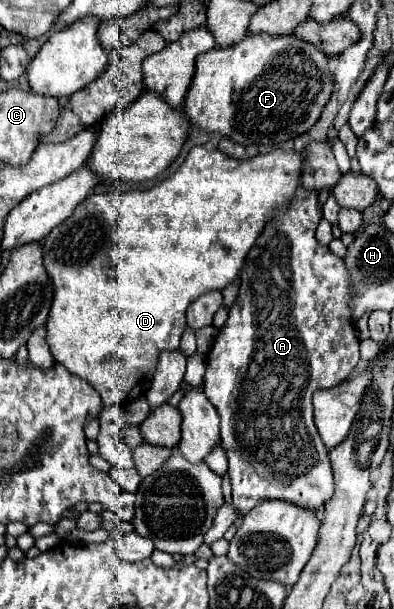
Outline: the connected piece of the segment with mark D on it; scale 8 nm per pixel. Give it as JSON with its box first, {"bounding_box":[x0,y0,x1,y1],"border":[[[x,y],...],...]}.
{"bounding_box":[42,146,302,406],"border":[[[194,146],[182,166],[164,182],[150,190],[134,190],[134,192],[110,192],[110,194],[92,194],[88,196],[70,218],[66,218],[62,224],[58,224],[44,240],[42,240],[42,252],[44,252],[44,268],[54,284],[54,300],[50,306],[50,314],[46,320],[46,332],[48,332],[48,346],[52,350],[52,356],[56,362],[66,366],[74,376],[86,380],[102,398],[104,406],[120,406],[126,404],[126,400],[136,400],[146,394],[150,388],[152,374],[158,364],[158,352],[162,350],[176,350],[180,344],[180,336],[186,328],[186,308],[190,302],[196,300],[196,296],[216,288],[222,290],[228,286],[240,272],[244,258],[262,232],[266,218],[274,216],[278,210],[286,206],[290,196],[294,194],[300,178],[300,166],[302,166],[302,154],[290,154],[282,150],[274,150],[268,154],[254,156],[250,160],[234,160],[218,150],[208,152],[202,146]]]}

